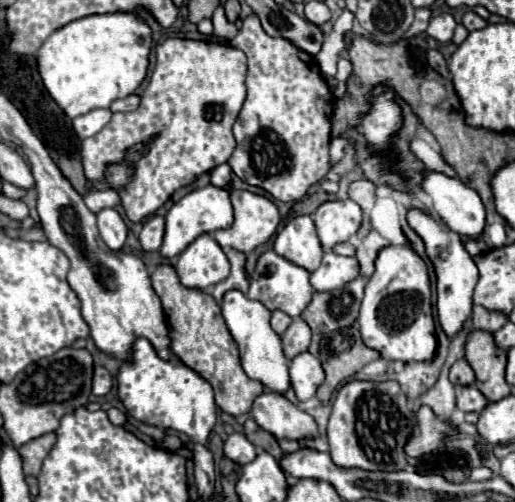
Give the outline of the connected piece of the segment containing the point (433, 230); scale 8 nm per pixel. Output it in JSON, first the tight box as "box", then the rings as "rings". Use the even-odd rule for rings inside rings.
{"box":[407,208,479,338],"rings":[[[419,208],[407,210],[407,222],[409,226],[419,234],[419,238],[425,244],[425,254],[433,262],[435,274],[437,274],[437,316],[439,322],[449,338],[453,338],[473,308],[473,288],[479,280],[477,266],[469,252],[465,250],[461,236],[453,230],[449,230],[441,220],[437,220],[433,214],[421,212]]]}

